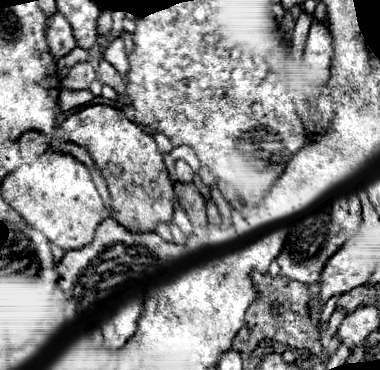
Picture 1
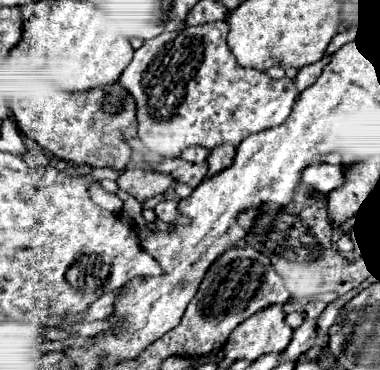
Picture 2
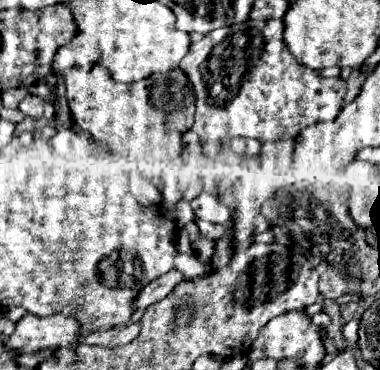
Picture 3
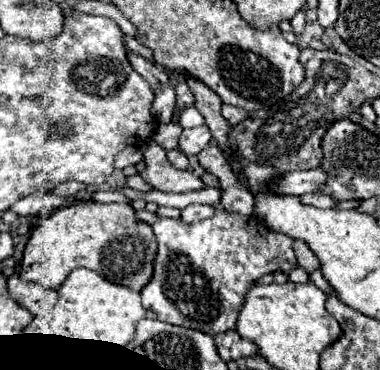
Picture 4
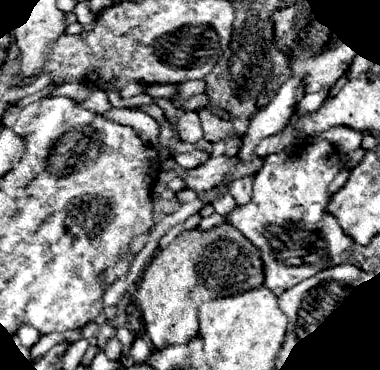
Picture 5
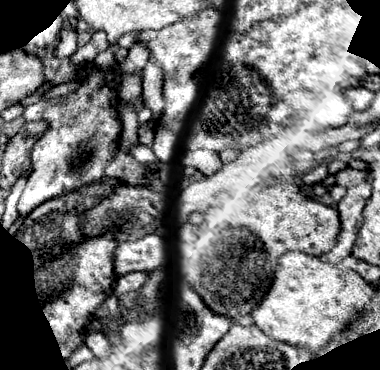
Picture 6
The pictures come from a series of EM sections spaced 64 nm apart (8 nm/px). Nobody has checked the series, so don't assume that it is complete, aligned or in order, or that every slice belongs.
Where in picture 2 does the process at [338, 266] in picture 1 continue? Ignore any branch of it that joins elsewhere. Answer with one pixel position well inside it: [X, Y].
[263, 333]

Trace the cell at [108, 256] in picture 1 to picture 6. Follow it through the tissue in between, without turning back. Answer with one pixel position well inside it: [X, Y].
[186, 329]

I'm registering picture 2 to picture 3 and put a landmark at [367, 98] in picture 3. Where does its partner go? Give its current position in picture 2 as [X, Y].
[312, 101]

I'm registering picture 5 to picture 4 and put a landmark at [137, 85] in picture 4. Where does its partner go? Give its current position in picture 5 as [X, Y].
[111, 132]

